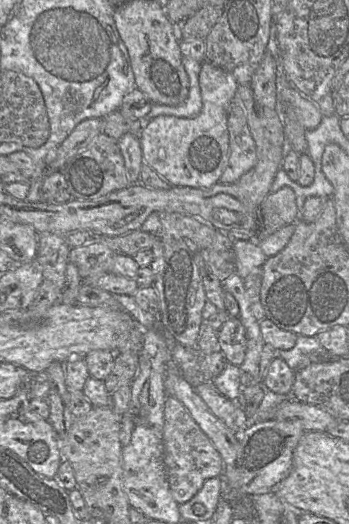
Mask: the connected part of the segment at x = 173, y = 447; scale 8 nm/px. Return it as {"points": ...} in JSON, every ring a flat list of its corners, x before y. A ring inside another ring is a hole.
{"points":[[167,396,164,405,163,459,170,491,179,504,190,501,206,480,219,477,224,469,221,455,211,440,174,396]]}

